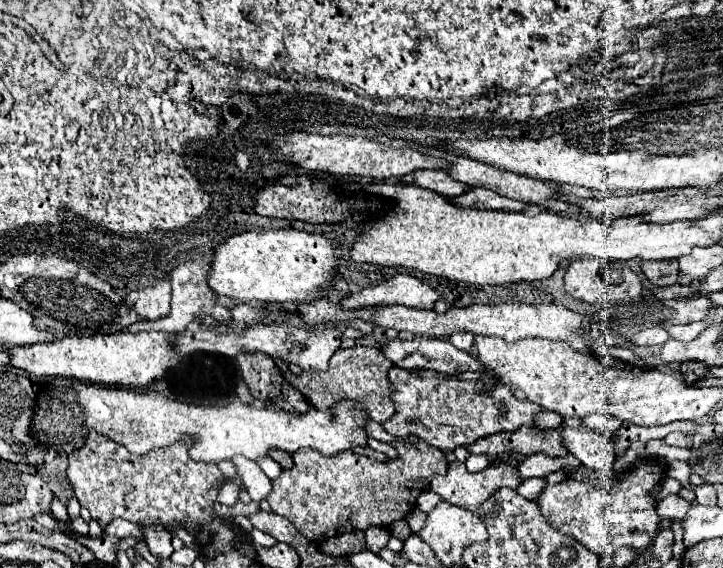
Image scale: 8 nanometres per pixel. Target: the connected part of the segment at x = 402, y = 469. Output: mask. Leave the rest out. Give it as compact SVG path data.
M417 440L417 442L391 442L391 446L397 450L397 458L391 458L391 460L387 460L387 462L379 462L379 460L371 460L371 458L367 458L367 456L359 456L359 454L355 454L355 452L339 452L339 454L335 454L335 456L323 456L321 452L317 452L317 450L313 450L313 448L301 448L301 450L297 450L297 452L293 452L291 456L293 456L293 468L289 468L289 470L283 470L275 480L271 480L271 486L273 486L273 490L269 492L269 496L267 496L267 502L269 502L269 506L271 506L271 510L275 512L275 514L279 514L279 516L285 516L287 520L291 520L291 524L307 538L307 540L311 540L311 542L323 542L323 540L329 540L331 536L335 536L335 534L345 534L345 532L355 532L355 530L361 530L361 532L365 532L369 526L379 526L379 528L389 528L395 520L401 520L401 518L405 518L407 516L407 512L409 510L413 510L415 508L415 504L417 504L417 498L419 498L419 494L421 492L425 492L427 488L429 488L429 484L431 484L431 478L433 476L437 476L437 474L447 474L447 468L449 468L449 462L447 462L447 458L445 458L445 454L439 450L439 448L433 448L433 446L429 446L425 440Z

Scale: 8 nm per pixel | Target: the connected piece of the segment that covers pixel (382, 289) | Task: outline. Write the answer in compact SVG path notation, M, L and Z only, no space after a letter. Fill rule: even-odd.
M397 274L391 280L363 288L357 294L351 294L347 300L343 300L343 308L361 308L361 306L383 306L383 304L403 304L403 306L415 306L415 308L433 308L439 300L439 294L427 286L425 282L419 282L411 274Z

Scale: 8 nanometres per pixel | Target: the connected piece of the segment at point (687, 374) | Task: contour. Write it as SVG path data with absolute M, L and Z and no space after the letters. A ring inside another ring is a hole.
M683 362L681 364L681 374L683 374L685 382L691 382L691 384L699 380L699 378L695 378L695 374L701 374L703 370L707 370L707 366L701 362Z

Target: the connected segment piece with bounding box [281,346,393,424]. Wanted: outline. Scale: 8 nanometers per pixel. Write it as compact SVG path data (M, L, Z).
M353 346L353 348L341 348L337 354L333 354L329 370L325 370L325 372L303 370L301 376L295 376L295 374L291 374L291 370L281 370L281 374L317 410L329 410L339 400L353 400L355 406L365 410L371 420L383 424L393 416L393 402L389 400L391 388L389 388L389 380L387 380L387 370L391 366L393 364L389 364L389 360L385 360L385 356L381 356L379 348Z

